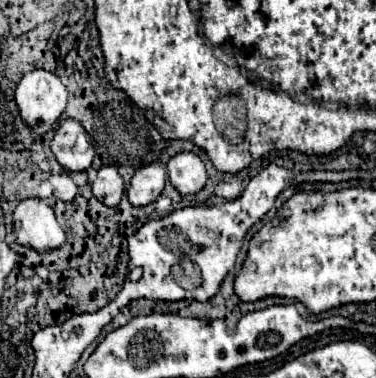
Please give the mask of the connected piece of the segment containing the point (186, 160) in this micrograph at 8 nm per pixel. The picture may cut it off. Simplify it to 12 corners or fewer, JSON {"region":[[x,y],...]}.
{"region":[[196,154],[168,162],[168,178],[180,196],[200,192],[208,174]]}

